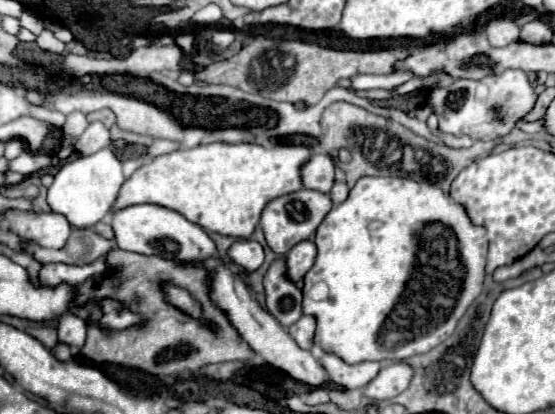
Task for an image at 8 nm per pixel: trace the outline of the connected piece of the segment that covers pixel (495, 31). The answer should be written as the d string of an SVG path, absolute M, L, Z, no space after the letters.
M499 17L489 21L489 25L485 27L485 37L491 45L503 47L503 45L509 45L511 41L519 41L519 27L515 25L513 19Z

